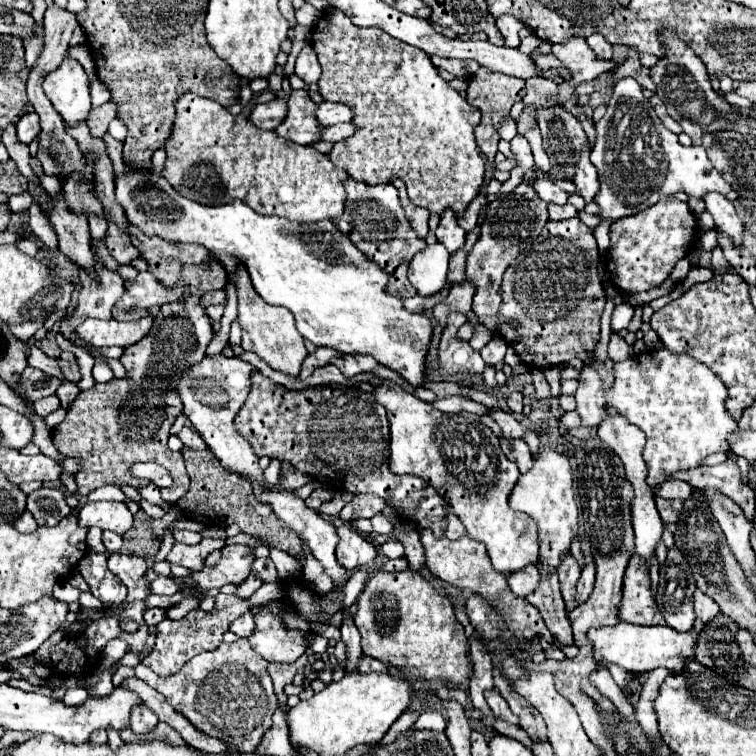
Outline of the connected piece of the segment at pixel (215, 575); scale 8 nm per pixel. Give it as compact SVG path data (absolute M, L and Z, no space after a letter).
M245 544L225 546L217 566L203 568L201 572L193 572L193 580L197 582L197 588L192 588L183 580L175 578L179 584L179 592L187 592L190 596L201 596L203 590L213 590L213 588L221 588L225 584L243 582L249 576L251 564L255 560L253 552L255 552L255 548L249 548Z

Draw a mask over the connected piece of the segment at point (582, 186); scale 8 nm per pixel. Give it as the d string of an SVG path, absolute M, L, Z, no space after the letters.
M585 146L585 152L581 152L581 160L577 164L577 174L575 174L575 186L577 194L585 202L593 202L597 192L599 192L599 180L597 180L597 170L593 168L589 160L589 146Z

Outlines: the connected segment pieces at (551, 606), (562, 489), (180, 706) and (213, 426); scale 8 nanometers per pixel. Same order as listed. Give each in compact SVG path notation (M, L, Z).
M539 568L539 572L543 580L535 588L535 592L527 596L527 602L533 604L541 612L545 624L551 628L551 634L555 636L557 642L573 644L573 632L571 632L571 624L565 612L563 596L559 592L557 574L549 574L545 572L545 568Z
M549 448L541 450L541 458L535 460L533 468L519 476L515 488L509 494L509 506L513 510L527 512L539 528L539 564L555 572L563 558L569 554L571 542L579 536L579 507L573 492L573 470L563 454Z
M243 638L235 644L223 644L217 652L195 656L181 672L173 676L157 676L143 664L135 668L135 674L157 692L161 692L169 704L173 704L177 712L183 712L197 730L223 742L235 744L239 752L255 752L265 732L273 726L271 716L277 710L277 696L273 692L267 666L269 662L251 648L247 638Z
M223 354L219 356L205 356L199 364L191 366L187 372L183 372L177 392L183 402L183 414L191 420L193 428L205 438L207 446L213 450L213 454L221 460L223 468L237 472L245 478L263 482L263 470L259 468L259 460L251 448L251 444L237 432L233 418L243 406L247 394L249 394L249 378L255 370L253 364L241 360L241 358L227 358Z

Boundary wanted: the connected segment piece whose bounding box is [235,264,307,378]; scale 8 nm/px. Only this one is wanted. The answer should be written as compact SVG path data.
M237 264L237 298L239 298L239 324L243 330L243 338L241 338L241 348L245 352L255 352L263 362L267 362L273 370L285 372L293 378L297 378L301 364L307 356L307 348L303 344L303 336L297 332L295 328L295 318L287 308L277 308L267 304L265 300L261 300L261 296L257 296L249 274L245 272L245 266Z

